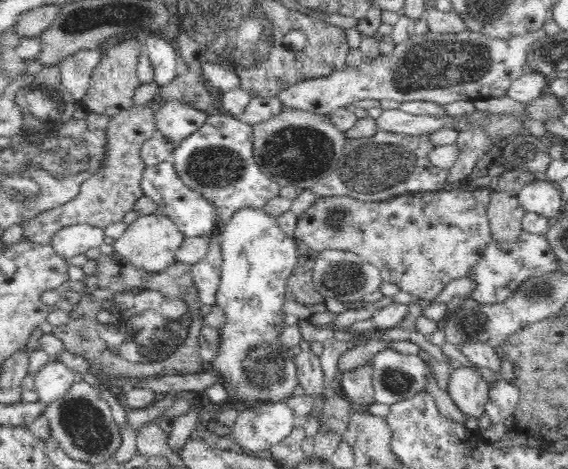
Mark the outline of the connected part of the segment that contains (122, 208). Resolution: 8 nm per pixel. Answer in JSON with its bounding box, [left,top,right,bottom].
[22,104,158,246]

